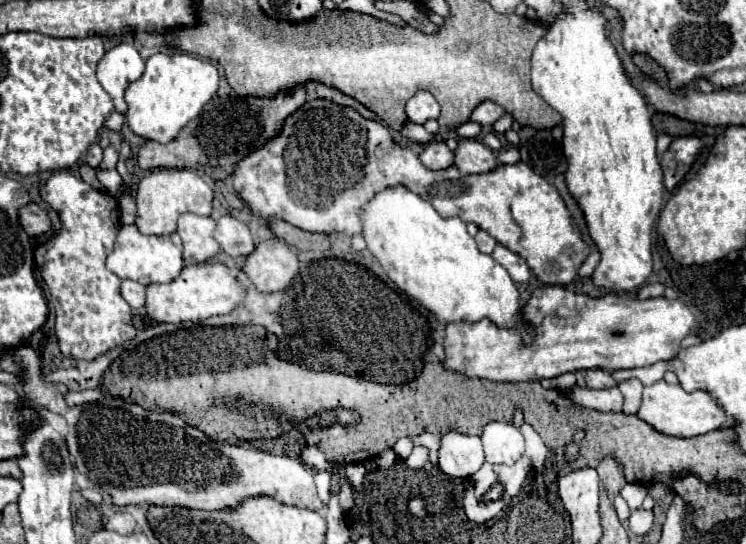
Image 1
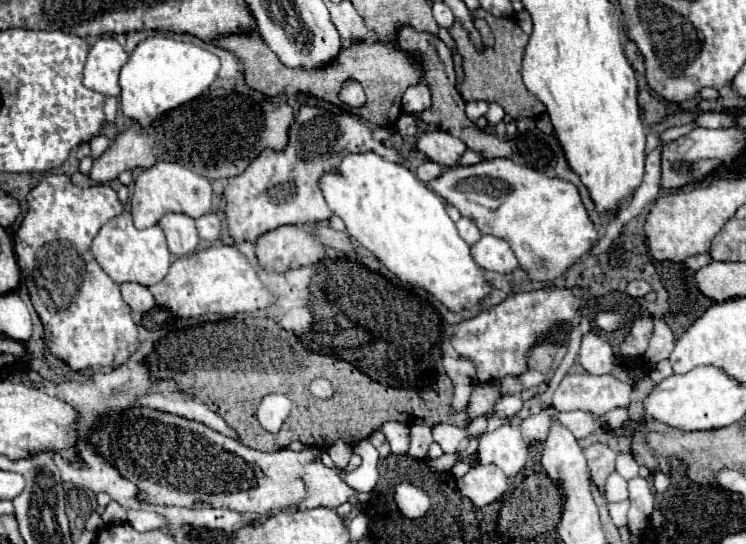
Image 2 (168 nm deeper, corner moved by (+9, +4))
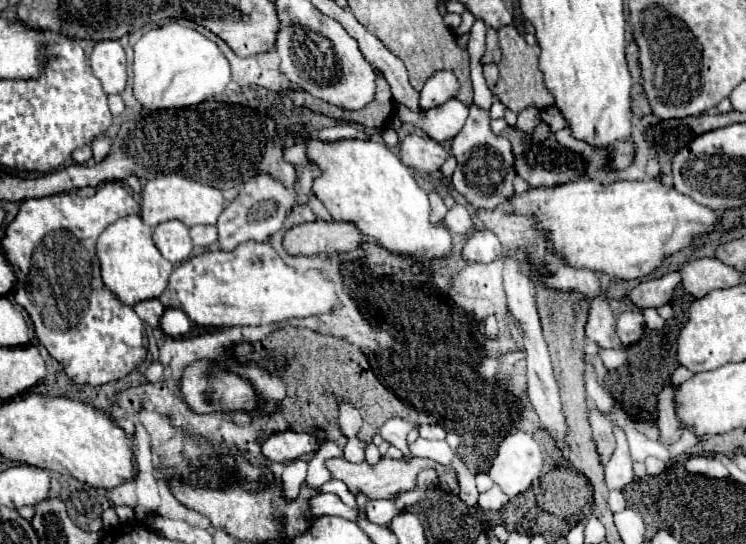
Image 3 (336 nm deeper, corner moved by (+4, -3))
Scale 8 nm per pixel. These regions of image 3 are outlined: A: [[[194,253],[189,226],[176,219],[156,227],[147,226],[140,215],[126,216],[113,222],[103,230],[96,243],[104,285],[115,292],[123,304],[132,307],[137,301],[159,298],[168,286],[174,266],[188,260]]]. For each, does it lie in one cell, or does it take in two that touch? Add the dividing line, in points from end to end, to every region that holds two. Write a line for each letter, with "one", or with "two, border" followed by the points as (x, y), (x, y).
A: two, border (154, 227), (153, 243), (174, 265)

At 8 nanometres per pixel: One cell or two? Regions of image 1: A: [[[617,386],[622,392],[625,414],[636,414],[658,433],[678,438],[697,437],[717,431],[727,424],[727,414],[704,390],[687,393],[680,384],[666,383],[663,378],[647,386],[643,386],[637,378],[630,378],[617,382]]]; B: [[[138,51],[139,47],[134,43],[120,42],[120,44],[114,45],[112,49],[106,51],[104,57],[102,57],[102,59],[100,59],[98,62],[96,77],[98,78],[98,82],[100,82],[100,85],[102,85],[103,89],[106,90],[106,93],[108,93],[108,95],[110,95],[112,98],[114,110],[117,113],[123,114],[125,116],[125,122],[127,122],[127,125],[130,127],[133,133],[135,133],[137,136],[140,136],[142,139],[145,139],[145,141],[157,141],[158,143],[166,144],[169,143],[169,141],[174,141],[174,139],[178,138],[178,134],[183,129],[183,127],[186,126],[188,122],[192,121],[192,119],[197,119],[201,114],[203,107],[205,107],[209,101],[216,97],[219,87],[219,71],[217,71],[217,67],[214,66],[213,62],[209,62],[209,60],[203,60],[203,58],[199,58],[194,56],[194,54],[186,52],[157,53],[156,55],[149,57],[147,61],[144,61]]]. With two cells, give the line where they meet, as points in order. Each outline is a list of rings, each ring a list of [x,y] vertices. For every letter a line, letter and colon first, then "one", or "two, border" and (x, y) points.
A: two, border (643, 386), (641, 401), (635, 413)
B: two, border (145, 61), (141, 75), (125, 89), (124, 102), (126, 104), (126, 112), (123, 114)

